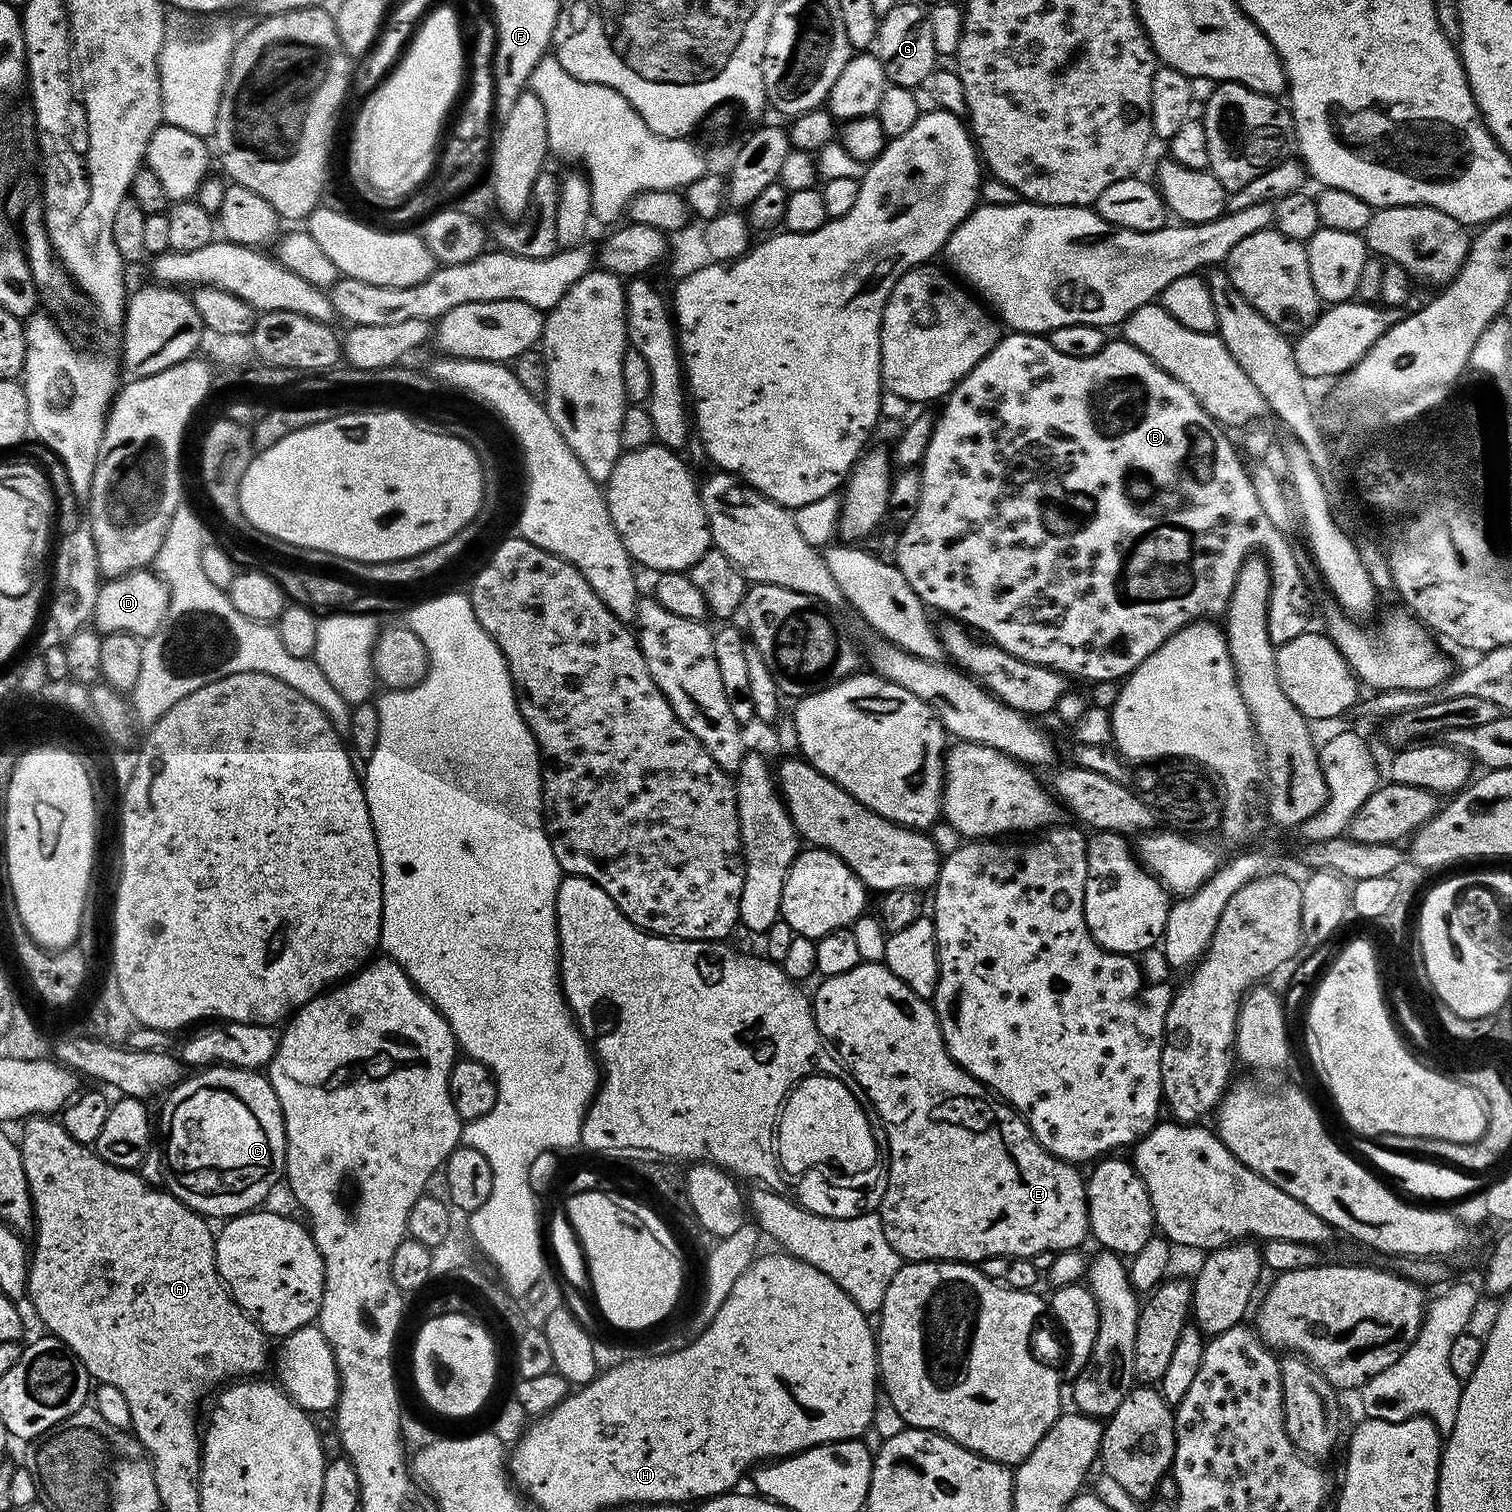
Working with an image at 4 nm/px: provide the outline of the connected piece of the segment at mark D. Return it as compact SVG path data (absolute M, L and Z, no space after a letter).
M155 571L127 572L125 576L114 576L101 583L91 623L101 634L125 632L137 638L147 638L160 629L167 609L168 587Z

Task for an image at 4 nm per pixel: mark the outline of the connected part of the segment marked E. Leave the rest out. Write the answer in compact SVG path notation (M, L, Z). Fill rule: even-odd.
M861 962L858 966L854 966L854 970L846 970L846 974L834 974L833 976L823 977L819 981L821 984L816 988L816 996L811 997L812 1001L812 1013L816 1019L816 1025L820 1031L821 1036L829 1045L836 1044L836 1052L840 1055L842 1063L848 1067L848 1072L854 1079L860 1083L862 1091L868 1095L868 1100L873 1104L875 1115L880 1116L882 1123L884 1124L884 1135L886 1137L886 1163L888 1169L888 1181L886 1182L885 1194L881 1198L880 1205L878 1207L878 1215L880 1217L880 1229L886 1234L886 1242L890 1242L890 1246L900 1255L905 1261L915 1262L918 1260L955 1260L957 1262L979 1262L986 1258L994 1258L995 1256L1022 1256L1025 1258L1033 1258L1038 1254L1042 1254L1043 1251L1058 1252L1070 1252L1081 1247L1080 1243L1085 1239L1086 1241L1090 1236L1090 1229L1088 1227L1088 1190L1086 1187L1085 1177L1080 1176L1081 1169L1077 1165L1068 1163L1067 1160L1059 1160L1056 1156L1051 1156L1045 1148L1043 1148L1038 1141L1036 1141L1036 1135L1028 1129L1028 1124L1024 1120L1023 1116L1012 1107L1011 1104L1000 1099L999 1096L993 1094L989 1088L982 1082L978 1082L973 1078L967 1070L960 1068L954 1062L954 1058L950 1058L950 1054L946 1050L946 1042L942 1038L942 1030L940 1029L940 1023L936 1020L935 1007L925 997L914 994L914 990L910 990L910 986L906 986L906 982L902 982L902 978L898 978L893 972L887 968L885 964L881 963L865 963Z

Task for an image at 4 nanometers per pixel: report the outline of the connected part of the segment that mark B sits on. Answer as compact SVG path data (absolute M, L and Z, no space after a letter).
M1009 331L1007 334L1001 335L994 350L990 350L990 354L986 354L986 358L982 358L982 362L978 362L978 366L974 366L974 370L970 370L970 374L962 377L951 392L943 397L943 404L944 409L941 410L940 416L938 412L932 425L930 442L924 451L924 459L918 465L922 478L922 498L918 502L918 514L914 514L914 518L910 518L910 522L903 525L901 532L904 533L896 540L896 557L894 557L896 568L902 572L902 576L906 578L911 589L929 609L937 608L938 611L944 612L940 614L960 621L961 624L977 633L979 633L978 631L985 632L988 635L985 637L991 643L1014 654L1014 658L1025 660L1027 664L1054 668L1058 672L1063 672L1065 677L1077 676L1080 680L1088 680L1087 682L1120 682L1138 666L1142 666L1142 662L1146 662L1146 658L1150 658L1150 654L1154 654L1154 650L1158 650L1158 646L1162 646L1162 642L1166 642L1166 638L1170 638L1178 629L1185 628L1187 624L1195 624L1197 620L1203 620L1205 617L1216 618L1216 615L1219 617L1228 606L1228 597L1241 564L1248 555L1259 550L1266 557L1269 570L1272 572L1272 589L1269 596L1269 636L1273 643L1279 646L1290 642L1290 638L1298 638L1298 634L1309 631L1308 615L1312 612L1312 604L1308 601L1308 584L1304 581L1306 572L1295 560L1297 549L1288 545L1288 536L1272 526L1269 519L1266 518L1258 497L1256 497L1252 477L1246 468L1244 470L1245 461L1242 459L1237 445L1224 437L1225 429L1217 424L1210 414L1206 414L1206 410L1198 402L1198 398L1194 398L1194 394L1190 394L1190 390L1186 390L1186 386L1182 386L1182 382L1178 382L1170 374L1166 374L1166 370L1159 368L1149 356L1142 354L1142 350L1138 350L1127 340L1112 338L1092 357L1071 357L1056 350L1050 340L1043 335Z

